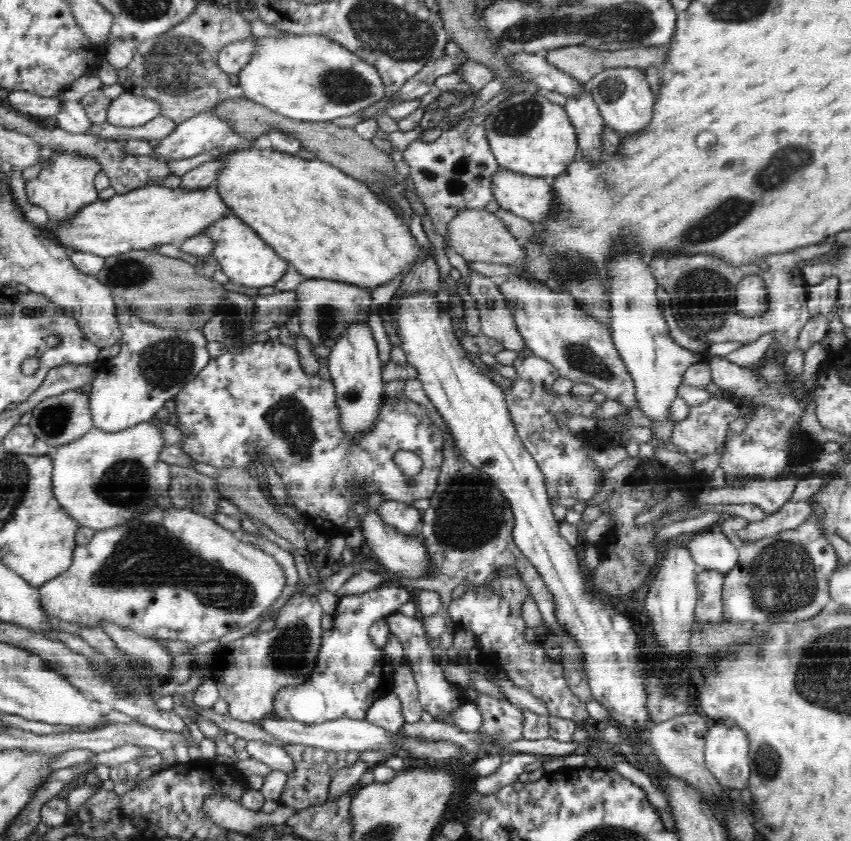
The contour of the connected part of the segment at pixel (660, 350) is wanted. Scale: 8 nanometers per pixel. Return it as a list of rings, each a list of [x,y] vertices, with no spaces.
[[[636,256],[618,258],[612,262],[607,272],[612,274],[612,292],[610,301],[610,327],[613,343],[623,358],[628,372],[635,384],[640,410],[652,422],[668,422],[672,400],[678,396],[684,373],[694,363],[705,362],[708,357],[704,351],[688,350],[682,344],[674,342],[669,326],[658,307],[655,295],[657,282],[650,274],[650,268],[644,268]]]

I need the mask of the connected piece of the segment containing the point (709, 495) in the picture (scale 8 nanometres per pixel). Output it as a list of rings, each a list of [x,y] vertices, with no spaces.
[[[798,476],[777,479],[759,479],[744,486],[712,488],[700,493],[701,500],[711,504],[753,504],[764,510],[766,515],[774,514],[790,499],[800,478]]]

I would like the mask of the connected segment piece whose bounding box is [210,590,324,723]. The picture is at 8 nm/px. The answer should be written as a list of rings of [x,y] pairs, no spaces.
[[[296,590],[285,605],[273,618],[275,626],[270,631],[254,631],[220,647],[213,655],[210,678],[216,683],[220,697],[228,703],[228,716],[232,720],[248,723],[259,723],[273,714],[273,697],[278,690],[286,686],[305,685],[309,673],[312,672],[317,653],[320,652],[321,636],[324,632],[320,627],[320,619],[324,616],[322,606],[315,595],[304,594],[304,590]]]

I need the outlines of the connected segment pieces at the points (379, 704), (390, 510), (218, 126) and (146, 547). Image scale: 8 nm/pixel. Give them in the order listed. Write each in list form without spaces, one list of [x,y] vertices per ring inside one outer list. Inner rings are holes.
[[[393,692],[376,700],[365,715],[366,721],[383,727],[388,732],[400,732],[406,724],[400,699]]]
[[[384,500],[377,507],[377,515],[382,523],[394,527],[404,535],[418,536],[422,522],[423,512],[394,500]]]
[[[210,108],[175,125],[156,148],[156,156],[166,162],[172,158],[180,160],[198,156],[221,147],[226,138],[235,132],[224,119],[217,118],[209,111]]]
[[[154,506],[126,525],[94,531],[90,544],[77,545],[70,568],[39,587],[37,604],[48,616],[81,626],[100,627],[109,620],[151,639],[181,640],[196,646],[258,620],[285,586],[287,574],[274,556],[245,543],[237,534],[216,524],[213,518],[188,508],[162,511]]]

